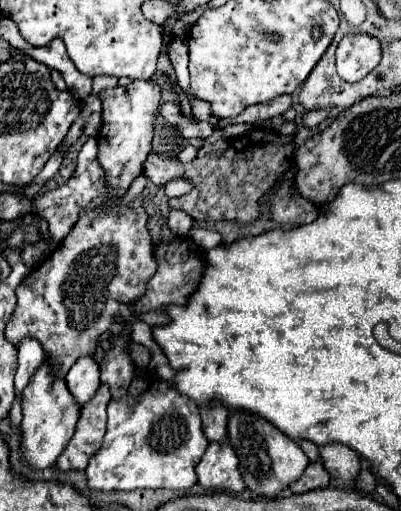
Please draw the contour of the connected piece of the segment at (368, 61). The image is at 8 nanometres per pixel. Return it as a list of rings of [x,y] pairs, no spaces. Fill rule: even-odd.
[[[345,36],[337,48],[337,74],[345,82],[365,78],[381,60],[381,46],[371,36]]]

